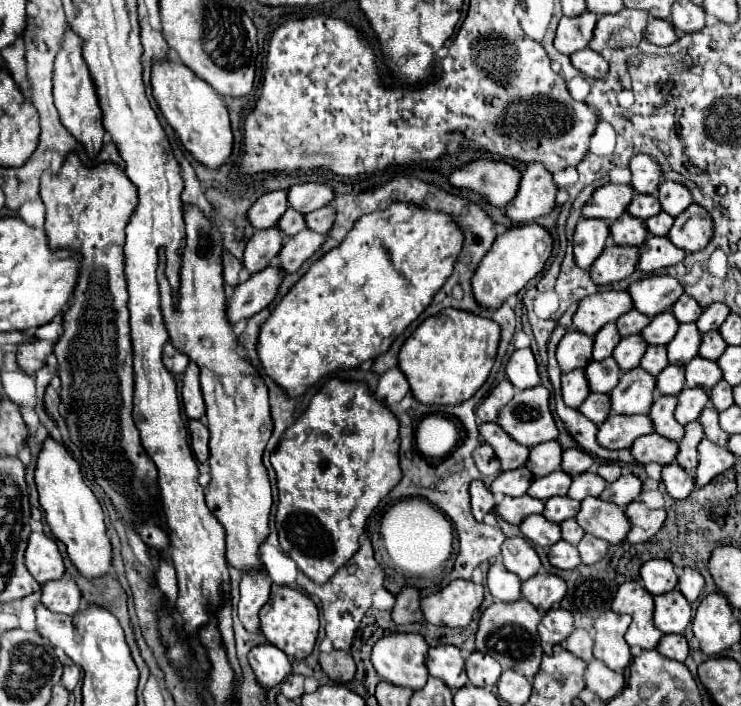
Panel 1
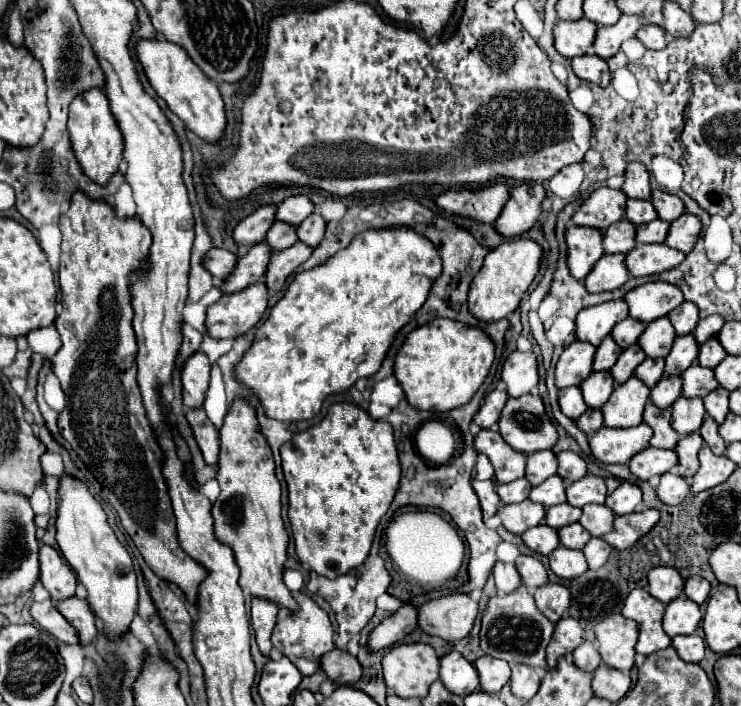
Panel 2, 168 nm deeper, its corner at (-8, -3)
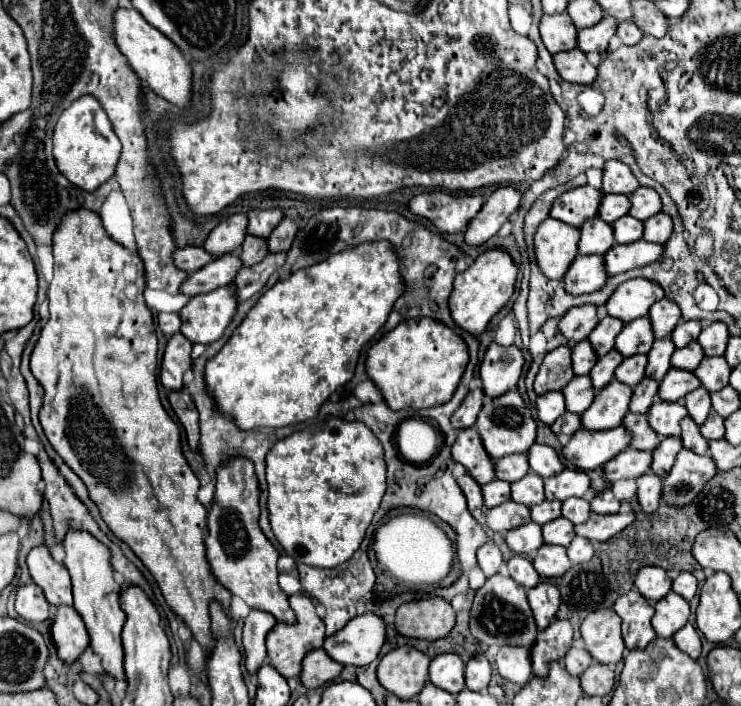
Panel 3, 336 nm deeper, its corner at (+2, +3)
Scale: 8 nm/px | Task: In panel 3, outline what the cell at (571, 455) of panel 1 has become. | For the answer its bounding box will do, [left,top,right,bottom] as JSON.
[527,444,565,478]

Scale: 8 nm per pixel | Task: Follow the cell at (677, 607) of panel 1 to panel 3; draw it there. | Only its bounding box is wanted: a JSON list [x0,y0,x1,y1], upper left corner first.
[653,592,689,638]

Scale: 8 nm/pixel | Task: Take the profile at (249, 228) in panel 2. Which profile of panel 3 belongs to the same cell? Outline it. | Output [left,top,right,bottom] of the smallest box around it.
[205,212,247,256]

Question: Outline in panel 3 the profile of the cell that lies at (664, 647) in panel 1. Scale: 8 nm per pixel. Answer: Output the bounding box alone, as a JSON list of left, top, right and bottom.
[673,624,701,660]

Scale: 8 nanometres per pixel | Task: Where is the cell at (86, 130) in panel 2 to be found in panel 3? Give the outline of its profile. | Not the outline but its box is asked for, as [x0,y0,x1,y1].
[53,96,121,192]

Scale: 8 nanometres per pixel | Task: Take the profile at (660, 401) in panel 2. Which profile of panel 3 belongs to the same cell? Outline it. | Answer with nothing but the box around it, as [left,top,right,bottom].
[629,378,659,414]

